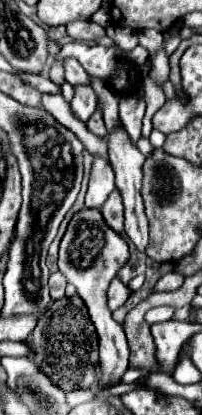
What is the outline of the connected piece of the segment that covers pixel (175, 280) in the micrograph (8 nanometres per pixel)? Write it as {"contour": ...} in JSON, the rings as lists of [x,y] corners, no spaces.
{"contour":[[[173,271],[167,273],[156,283],[155,292],[172,292],[177,290],[183,284],[185,277]]]}

